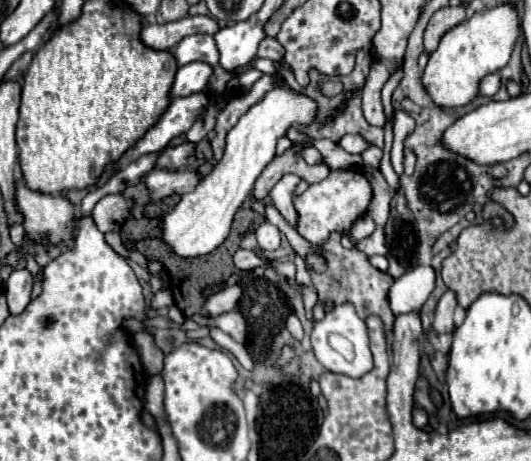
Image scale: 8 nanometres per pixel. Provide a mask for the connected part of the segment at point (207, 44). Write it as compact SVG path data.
M195 34L189 38L183 38L175 48L175 58L179 66L185 66L189 62L207 62L209 66L219 64L219 50L215 44L215 38L209 34Z

